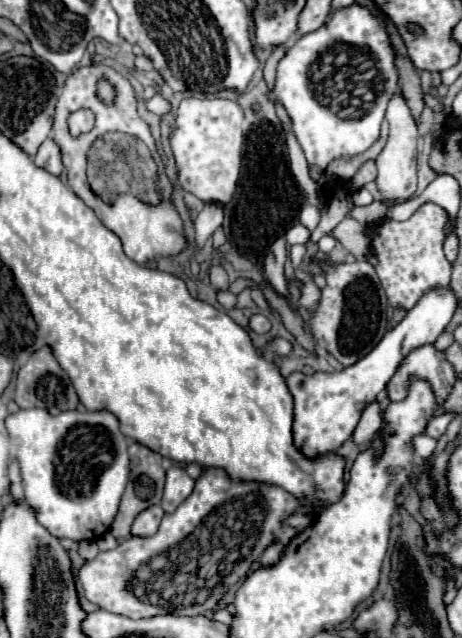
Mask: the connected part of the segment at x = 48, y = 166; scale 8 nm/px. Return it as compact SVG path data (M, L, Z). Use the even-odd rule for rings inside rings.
M46 138L46 140L40 144L40 148L38 148L36 156L34 156L34 162L36 162L36 166L48 170L48 172L54 174L54 176L60 176L60 174L64 172L60 148L54 144L52 138Z

